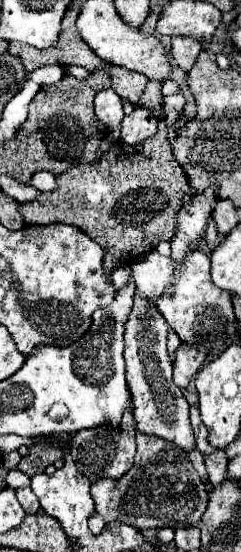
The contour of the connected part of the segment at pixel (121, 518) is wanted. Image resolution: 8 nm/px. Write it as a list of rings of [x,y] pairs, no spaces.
[[[137,433],[137,457],[133,469],[119,481],[109,481],[107,477],[91,483],[91,497],[95,501],[95,511],[89,517],[91,533],[99,533],[113,521],[127,523],[139,531],[161,527],[185,529],[199,523],[207,509],[207,489],[189,457],[173,443],[143,433]]]

